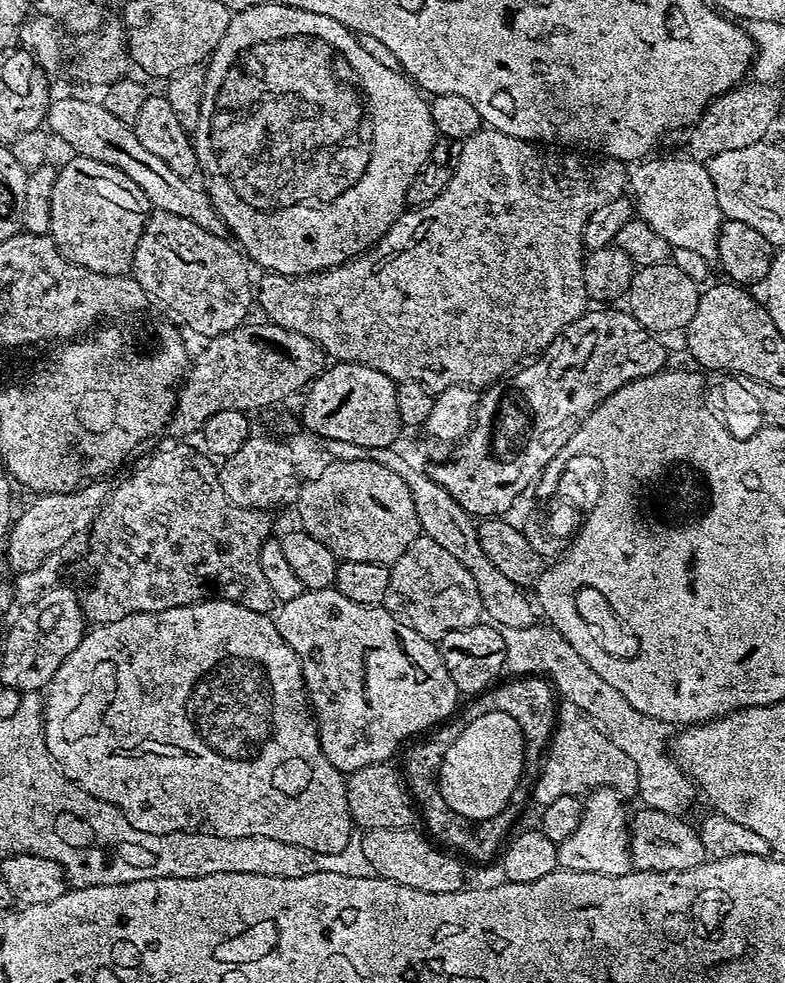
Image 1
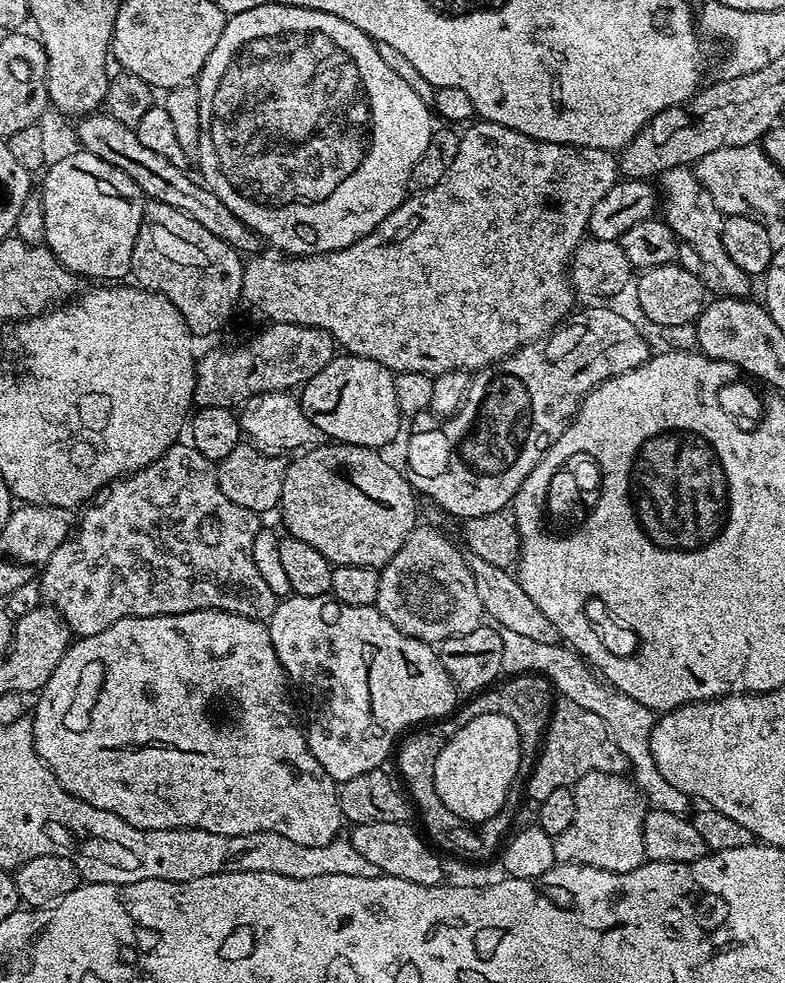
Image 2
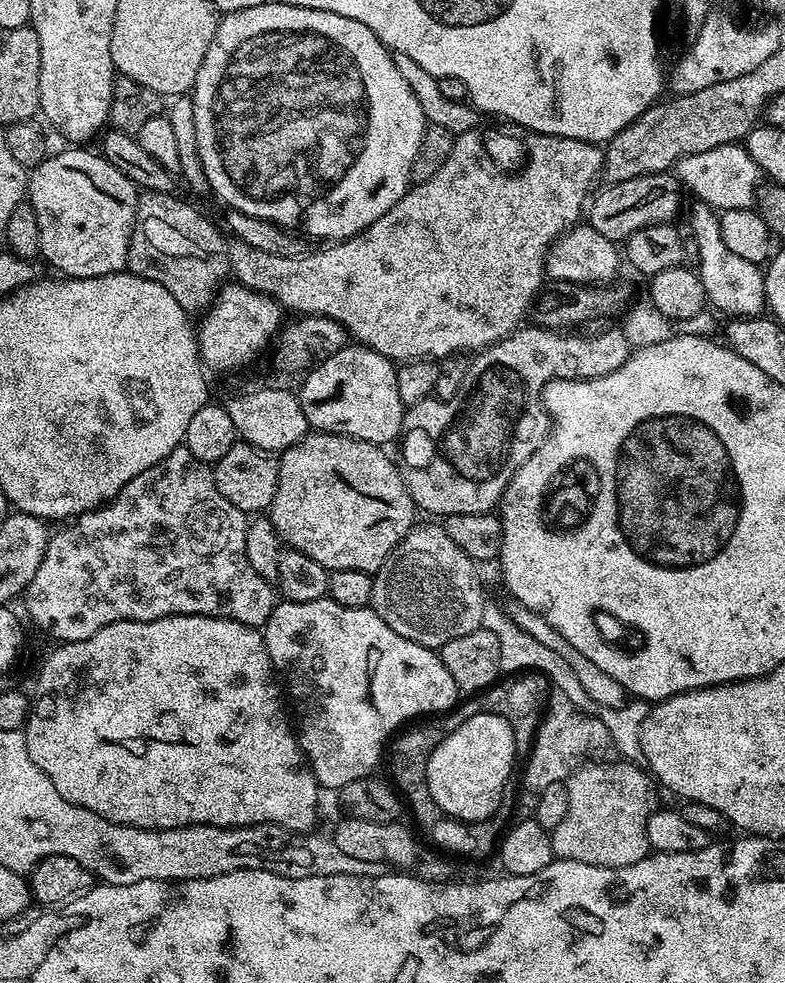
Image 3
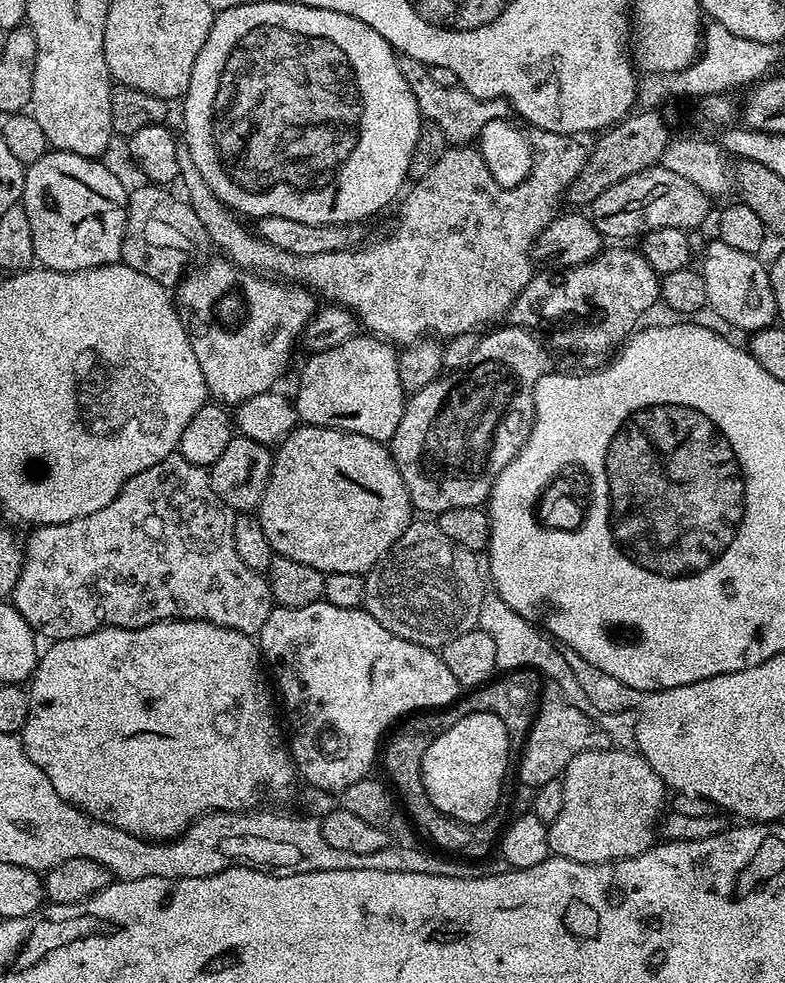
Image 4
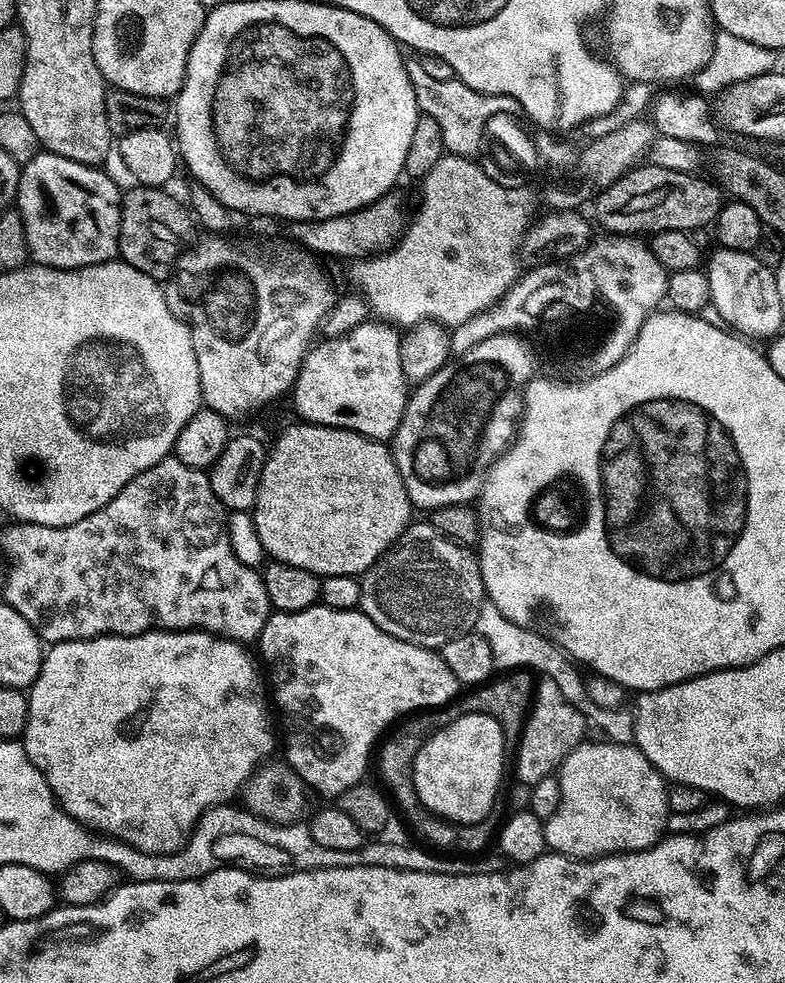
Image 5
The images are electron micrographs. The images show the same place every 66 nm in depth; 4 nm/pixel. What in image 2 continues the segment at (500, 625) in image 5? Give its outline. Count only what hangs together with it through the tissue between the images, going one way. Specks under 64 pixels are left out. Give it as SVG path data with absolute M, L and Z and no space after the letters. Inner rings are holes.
M499 629L502 638L502 666L508 674L535 674L544 676L549 684L563 699L578 702L578 706L598 714L606 722L608 732L616 740L618 750L626 754L631 779L640 790L649 809L666 810L678 816L684 816L690 805L690 798L678 786L670 786L662 776L658 766L654 766L654 754L650 754L650 734L658 719L657 713L651 712L642 702L630 698L609 686L593 669L584 657L572 651L563 643L547 645L534 642L523 635L514 634L511 630Z

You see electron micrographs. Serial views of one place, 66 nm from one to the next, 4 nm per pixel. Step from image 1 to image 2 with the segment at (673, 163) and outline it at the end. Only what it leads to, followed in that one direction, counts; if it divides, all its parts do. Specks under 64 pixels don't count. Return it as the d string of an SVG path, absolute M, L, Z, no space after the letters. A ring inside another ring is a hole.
M691 167L671 168L661 172L658 177L658 188L662 193L662 204L668 207L666 219L674 230L677 240L694 246L698 250L698 258L702 258L700 276L705 289L709 293L721 296L747 297L754 284L753 277L746 274L746 270L731 260L726 254L726 246L722 246L722 226L725 222L724 213L714 206L714 198L710 198L710 190L698 182L695 171Z

